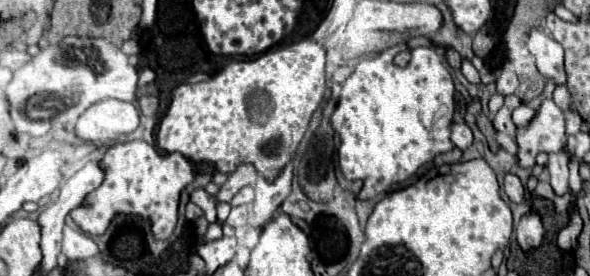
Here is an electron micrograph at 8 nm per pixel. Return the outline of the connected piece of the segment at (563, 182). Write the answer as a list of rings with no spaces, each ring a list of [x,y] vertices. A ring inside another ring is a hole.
[[[567,148],[561,152],[549,154],[547,170],[551,174],[551,186],[557,194],[569,192],[569,160],[571,160],[571,156],[569,156]]]

